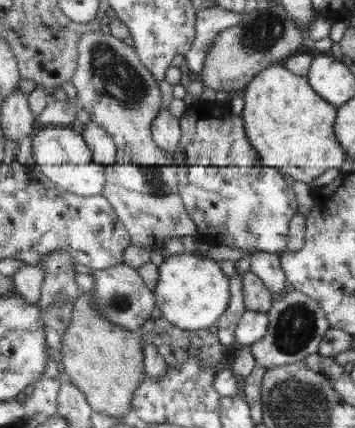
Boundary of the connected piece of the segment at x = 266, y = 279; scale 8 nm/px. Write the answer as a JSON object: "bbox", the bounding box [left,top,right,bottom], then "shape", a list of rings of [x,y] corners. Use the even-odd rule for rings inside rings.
{"bbox":[249,252,286,297],"shape":[[[253,252],[249,255],[249,260],[249,270],[262,281],[270,294],[276,297],[284,292],[286,279],[280,268],[279,255]]]}

